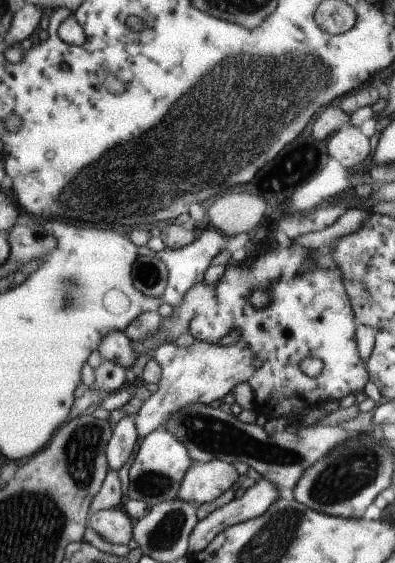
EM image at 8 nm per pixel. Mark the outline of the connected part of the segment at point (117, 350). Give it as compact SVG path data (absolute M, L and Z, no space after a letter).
M120 330L108 332L102 338L102 342L98 346L98 352L103 360L116 362L124 368L134 366L139 361L139 354L136 354L136 350L132 348L132 341Z

